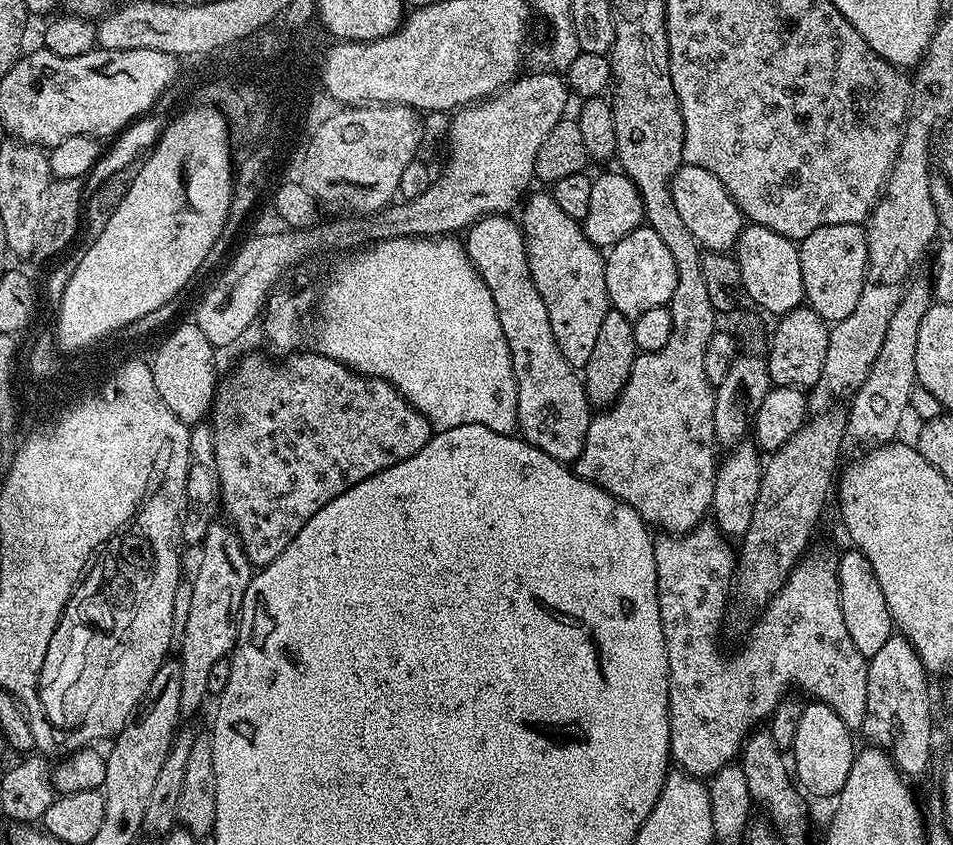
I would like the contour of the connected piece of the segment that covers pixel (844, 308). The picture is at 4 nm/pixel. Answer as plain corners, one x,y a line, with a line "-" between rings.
835,224
814,230
799,241
805,301
826,322
845,320
862,298
868,265
868,233
858,224

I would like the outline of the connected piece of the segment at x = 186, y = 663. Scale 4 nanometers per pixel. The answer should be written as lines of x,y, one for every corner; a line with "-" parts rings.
212,523
210,530
206,530
198,551
200,565
196,568
196,574
191,577
193,597
190,614
187,615
185,636
180,638
178,645
178,659
182,670
180,715
184,718
194,715
203,706
204,699
209,699
208,683
214,662
228,656
236,647
242,598
254,575
254,565
249,562
236,529
227,523

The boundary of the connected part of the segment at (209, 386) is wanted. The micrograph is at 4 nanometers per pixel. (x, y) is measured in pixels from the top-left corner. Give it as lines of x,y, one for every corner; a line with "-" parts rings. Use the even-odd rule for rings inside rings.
194,322
180,324
160,344
156,357
151,357
150,363
154,374
154,386
158,386
158,394
166,406
182,423
195,426
205,419
213,411
214,401
218,395
218,383
216,384
216,355
217,349
206,340
206,335
199,330

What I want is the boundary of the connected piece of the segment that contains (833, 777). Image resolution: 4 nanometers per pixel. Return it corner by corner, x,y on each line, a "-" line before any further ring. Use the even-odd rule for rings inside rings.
819,702
804,704
798,718
798,734
794,734
790,749
790,764
799,787
809,797
812,795
835,798
840,795
842,786
846,786
846,778
850,778
852,763
856,760
852,736
853,729
848,728
842,718
838,718
833,708

